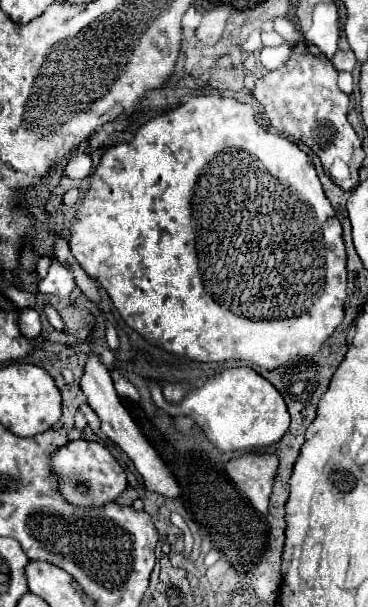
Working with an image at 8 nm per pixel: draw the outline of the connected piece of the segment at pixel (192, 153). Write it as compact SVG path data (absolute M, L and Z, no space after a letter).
M194 96L186 104L150 118L142 124L130 144L116 144L104 152L76 222L72 224L70 250L86 274L98 280L110 294L124 322L142 334L148 342L164 350L190 358L197 362L225 362L237 360L274 370L290 358L314 356L322 350L322 344L344 320L346 304L346 248L342 240L342 226L336 220L336 212L324 196L316 168L310 164L306 152L284 136L266 132L252 114L250 104L242 104L226 96Z

